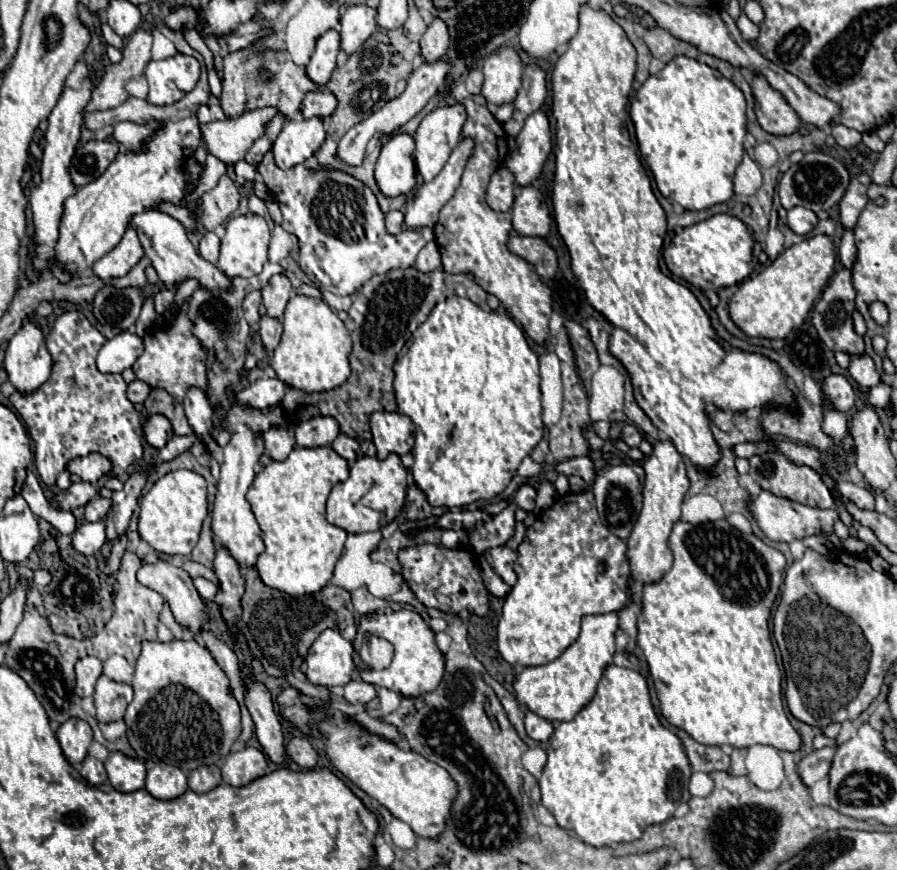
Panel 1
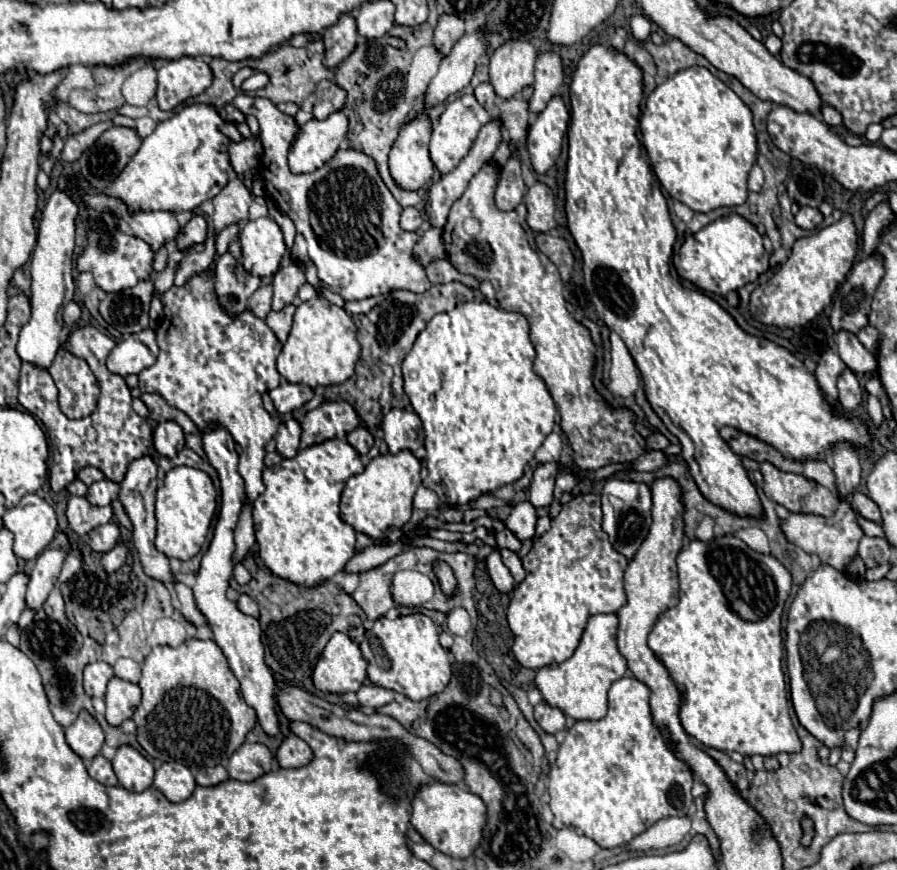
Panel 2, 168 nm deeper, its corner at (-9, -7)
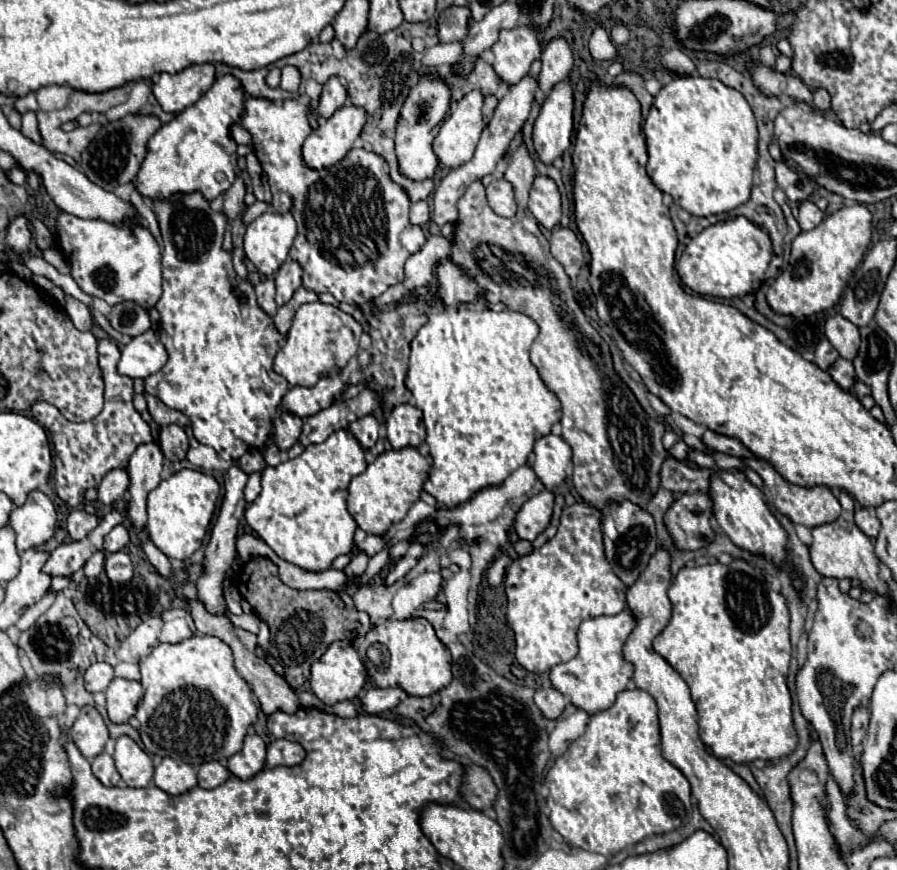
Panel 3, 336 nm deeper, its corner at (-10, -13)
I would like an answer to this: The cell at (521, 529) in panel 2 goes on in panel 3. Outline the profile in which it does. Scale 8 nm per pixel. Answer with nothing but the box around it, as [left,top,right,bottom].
[516,490,556,540]

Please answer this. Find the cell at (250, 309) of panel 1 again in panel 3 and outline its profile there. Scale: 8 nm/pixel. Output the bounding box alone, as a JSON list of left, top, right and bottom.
[256,276,276,316]

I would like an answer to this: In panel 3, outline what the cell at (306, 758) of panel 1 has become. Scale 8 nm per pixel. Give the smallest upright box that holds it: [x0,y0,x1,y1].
[266,740,306,768]

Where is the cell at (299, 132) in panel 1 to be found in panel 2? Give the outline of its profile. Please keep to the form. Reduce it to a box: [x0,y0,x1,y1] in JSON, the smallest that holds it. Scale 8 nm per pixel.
[289,112,347,174]

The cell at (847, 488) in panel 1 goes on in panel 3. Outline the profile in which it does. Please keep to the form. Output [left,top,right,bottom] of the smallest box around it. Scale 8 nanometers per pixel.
[854,508,880,538]

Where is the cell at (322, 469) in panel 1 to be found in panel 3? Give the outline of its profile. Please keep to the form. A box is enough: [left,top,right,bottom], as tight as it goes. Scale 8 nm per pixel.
[246,428,366,572]

